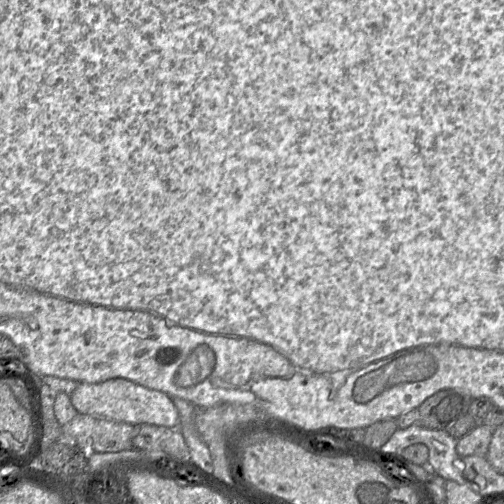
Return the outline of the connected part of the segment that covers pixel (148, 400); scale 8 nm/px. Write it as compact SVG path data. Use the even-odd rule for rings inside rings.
M115 378L99 383L80 383L70 395L70 399L78 414L105 417L131 425L151 424L168 428L179 426L179 413L169 395L126 379Z

